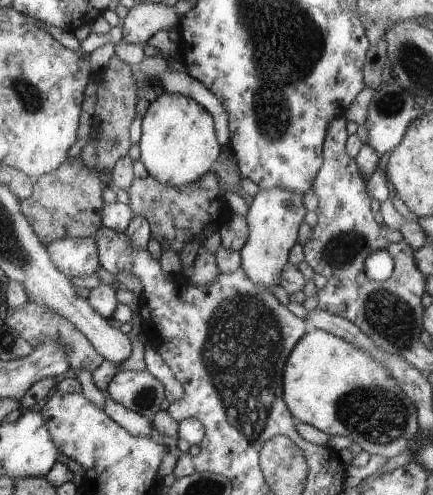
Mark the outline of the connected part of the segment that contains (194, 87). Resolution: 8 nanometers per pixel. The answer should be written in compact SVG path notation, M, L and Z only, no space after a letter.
M165 71L158 76L165 91L195 99L214 120L216 135L221 146L229 145L228 116L223 103L202 82L179 71Z

